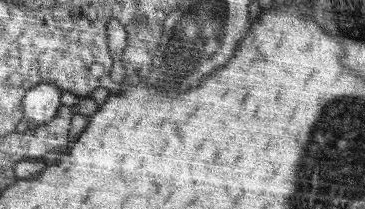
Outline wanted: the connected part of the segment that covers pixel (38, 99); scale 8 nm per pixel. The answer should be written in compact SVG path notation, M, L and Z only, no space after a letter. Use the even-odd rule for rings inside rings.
M54 83L36 85L24 99L24 114L26 119L35 121L35 125L49 124L59 111L62 92Z

